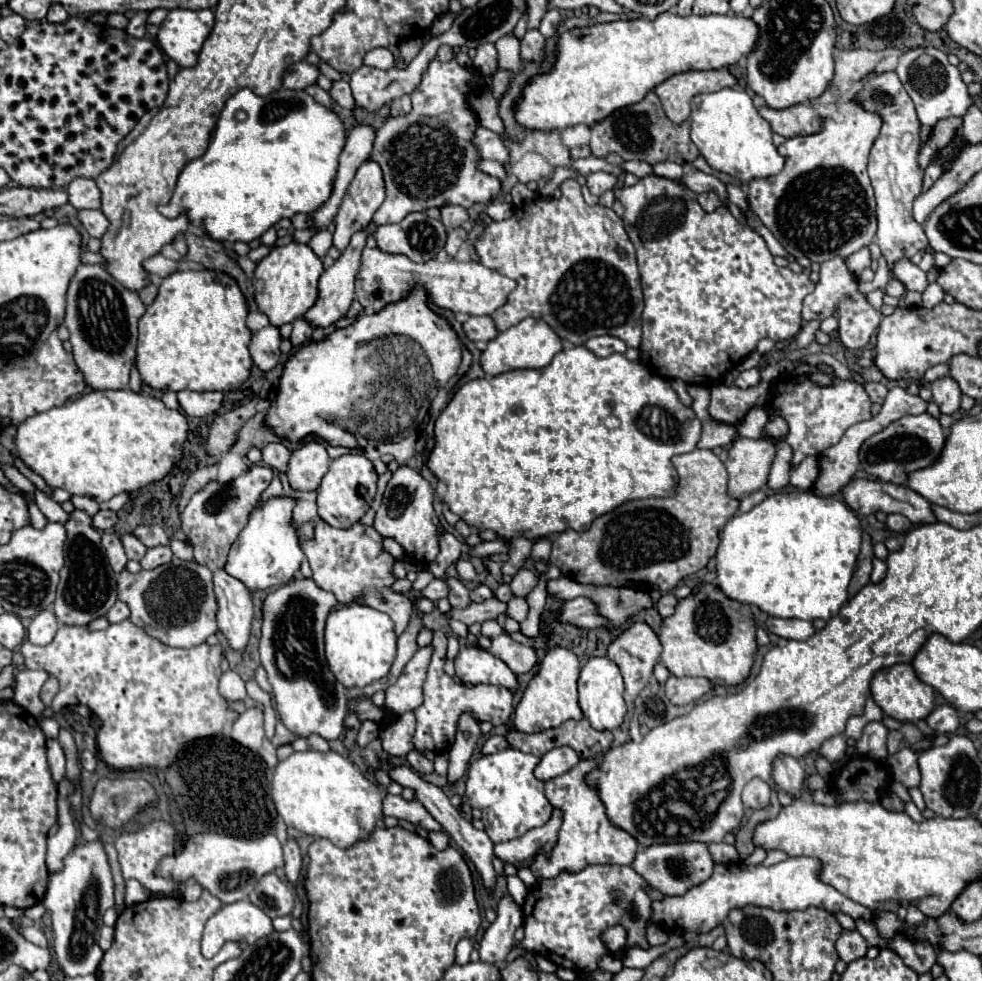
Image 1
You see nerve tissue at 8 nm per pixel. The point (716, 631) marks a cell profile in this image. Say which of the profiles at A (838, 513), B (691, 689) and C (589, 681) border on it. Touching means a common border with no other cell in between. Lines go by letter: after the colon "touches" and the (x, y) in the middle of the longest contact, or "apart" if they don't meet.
A: touches (729, 596)
B: touches (695, 676)
C: apart

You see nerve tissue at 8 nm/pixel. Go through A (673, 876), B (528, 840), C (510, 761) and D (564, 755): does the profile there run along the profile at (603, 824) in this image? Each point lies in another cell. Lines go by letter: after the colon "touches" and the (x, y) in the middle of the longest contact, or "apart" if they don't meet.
A: touches (634, 856)
B: touches (556, 837)
C: touches (547, 798)
D: touches (563, 773)

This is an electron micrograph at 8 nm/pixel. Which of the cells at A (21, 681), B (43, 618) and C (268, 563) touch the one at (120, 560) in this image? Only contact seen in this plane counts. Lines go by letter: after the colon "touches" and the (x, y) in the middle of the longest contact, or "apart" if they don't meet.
A: apart
B: apart
C: apart

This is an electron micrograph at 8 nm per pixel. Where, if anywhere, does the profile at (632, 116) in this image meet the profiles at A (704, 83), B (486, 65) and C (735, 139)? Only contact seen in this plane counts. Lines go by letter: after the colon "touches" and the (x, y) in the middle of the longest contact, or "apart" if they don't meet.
A: touches (665, 111)
B: apart
C: touches (692, 140)

